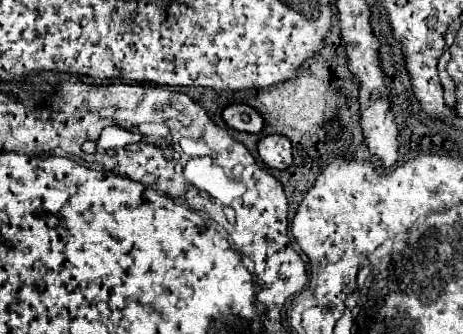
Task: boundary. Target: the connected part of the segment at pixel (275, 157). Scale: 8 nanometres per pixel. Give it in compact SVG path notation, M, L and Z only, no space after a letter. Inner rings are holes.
M267 135L261 137L257 143L259 157L275 169L285 169L291 165L293 155L291 155L291 143L283 135Z

